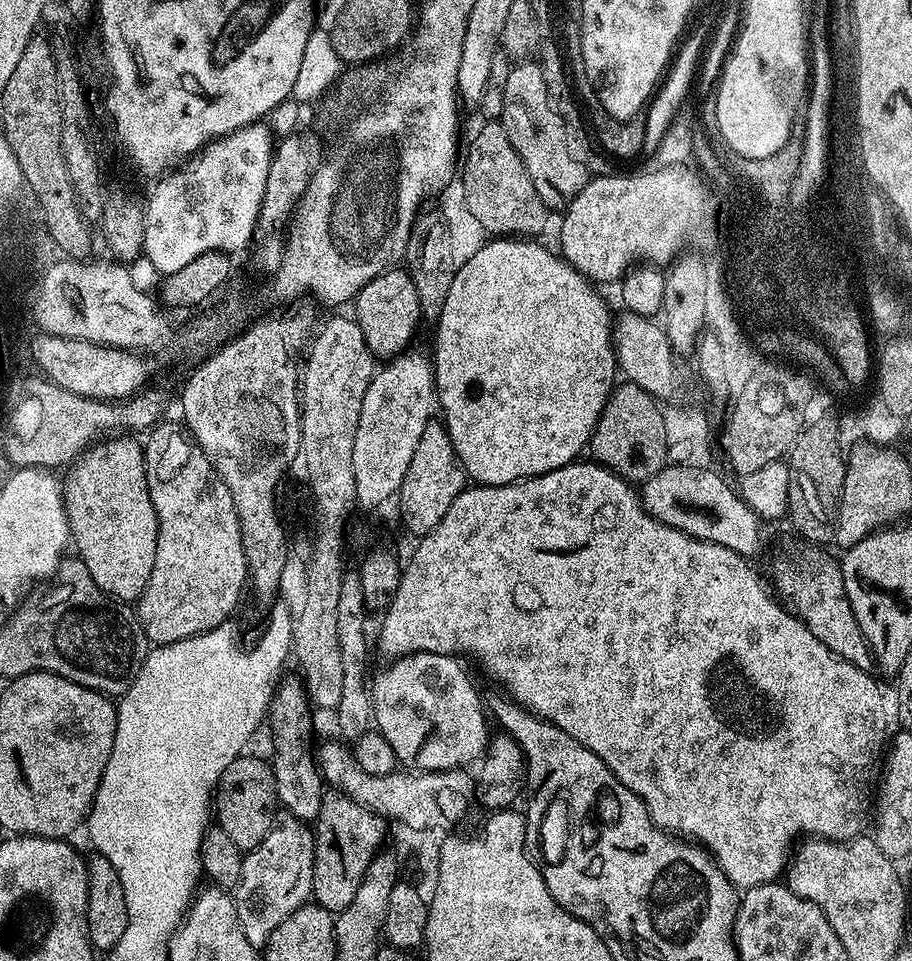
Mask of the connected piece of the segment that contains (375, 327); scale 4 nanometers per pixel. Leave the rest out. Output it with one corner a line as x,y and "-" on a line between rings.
389,270
366,282
356,295
354,307
354,319
366,338
366,346
376,358
397,355
407,345
404,343
415,334
416,327
422,324
418,290
404,270

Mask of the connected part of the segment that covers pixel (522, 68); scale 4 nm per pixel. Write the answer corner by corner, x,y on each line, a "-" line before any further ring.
516,62
508,69
504,83
504,109
498,118
499,124
510,138
510,146
518,150
538,198
542,198
545,208
563,209
578,193
588,185
588,168
572,153
572,144
568,141
569,125
564,118
554,112
546,92
544,69
536,62

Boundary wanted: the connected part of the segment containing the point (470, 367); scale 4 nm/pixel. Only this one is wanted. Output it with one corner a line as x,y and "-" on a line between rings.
492,238
485,242
476,254
469,261
466,261
462,267
456,269
453,276
453,281
450,284
449,293
446,294
445,305
442,306
441,318
434,325
436,331
436,356
434,355
434,379
436,382
436,398
438,401
438,408
444,411
442,415
442,423
448,429
450,434
450,442
454,446
456,456
460,460
460,464
465,470
467,479
475,482
477,485
482,484
512,484
515,480
527,480
530,476
541,476
550,470
558,470
562,466
573,463
577,459
576,456
580,451
589,447
592,431
596,428
598,418
602,414
602,410
608,401
608,395
612,393
614,385
618,380
618,365
616,362
616,350
612,347
612,325
614,323
613,313
608,313
608,304
602,297
596,293
597,285
589,280
587,276
581,274
574,266
570,266
568,261
563,256
552,252
548,248
543,248
542,245
536,244
535,239
532,238

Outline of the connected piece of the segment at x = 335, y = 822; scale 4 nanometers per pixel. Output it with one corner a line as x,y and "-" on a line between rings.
325,791
324,801
314,821
314,882
311,899
326,911
339,914
354,899
366,874
366,866
385,847
385,817
351,800
343,792

